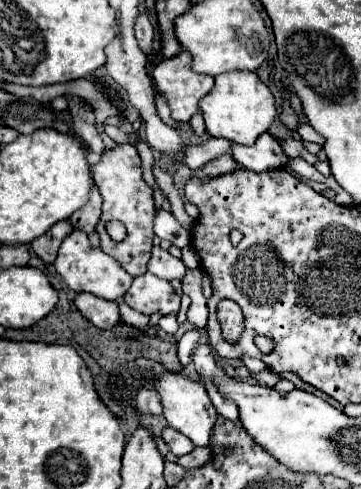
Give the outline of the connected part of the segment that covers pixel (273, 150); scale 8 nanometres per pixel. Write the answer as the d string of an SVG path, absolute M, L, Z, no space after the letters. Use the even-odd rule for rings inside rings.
M263 133L251 147L233 143L231 155L243 169L249 169L255 173L261 173L273 167L285 167L289 161L279 141L271 133Z

